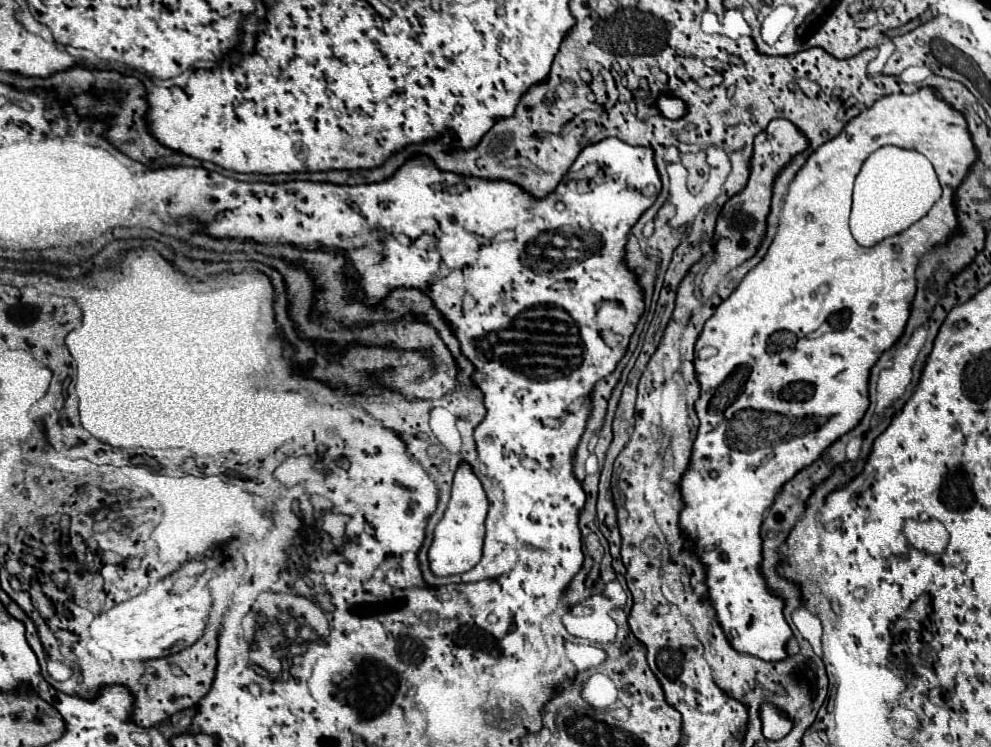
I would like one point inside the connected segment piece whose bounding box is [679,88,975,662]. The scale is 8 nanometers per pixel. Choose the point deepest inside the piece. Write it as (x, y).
(819, 308)

